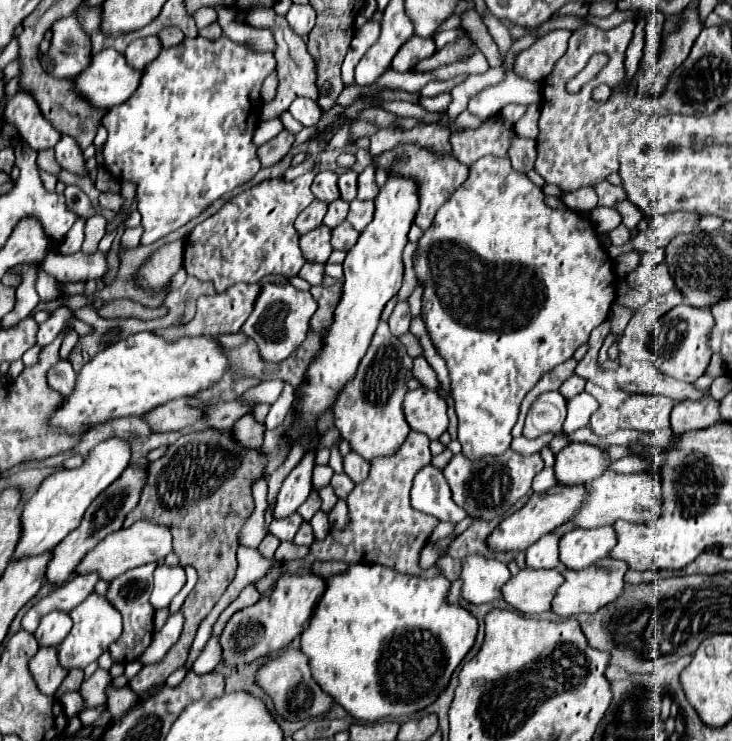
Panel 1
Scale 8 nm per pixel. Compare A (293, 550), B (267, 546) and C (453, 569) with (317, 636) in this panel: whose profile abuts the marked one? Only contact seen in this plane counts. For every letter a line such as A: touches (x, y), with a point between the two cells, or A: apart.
A: apart
B: apart
C: touches (445, 577)

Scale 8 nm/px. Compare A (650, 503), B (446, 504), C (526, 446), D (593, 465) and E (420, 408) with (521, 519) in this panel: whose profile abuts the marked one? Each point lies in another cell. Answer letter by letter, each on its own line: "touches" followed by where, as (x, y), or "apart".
A: touches (583, 502)
B: apart
C: apart
D: touches (571, 485)
E: apart

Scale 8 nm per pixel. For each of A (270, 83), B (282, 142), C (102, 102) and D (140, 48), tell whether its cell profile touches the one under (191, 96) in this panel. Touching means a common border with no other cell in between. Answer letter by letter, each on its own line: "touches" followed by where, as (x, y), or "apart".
A: touches (261, 86)
B: touches (258, 157)
C: touches (132, 93)
D: touches (153, 60)

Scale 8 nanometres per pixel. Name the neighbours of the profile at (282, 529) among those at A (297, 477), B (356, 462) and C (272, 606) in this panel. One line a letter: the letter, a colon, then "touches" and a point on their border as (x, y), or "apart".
A: touches (285, 516)
B: apart
C: apart

